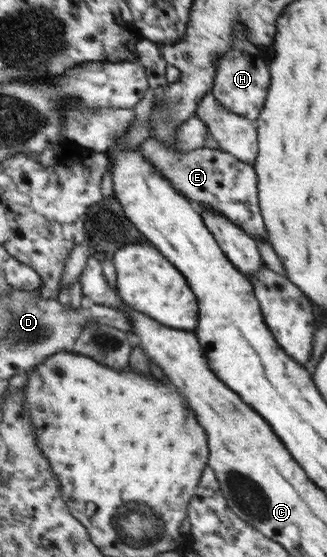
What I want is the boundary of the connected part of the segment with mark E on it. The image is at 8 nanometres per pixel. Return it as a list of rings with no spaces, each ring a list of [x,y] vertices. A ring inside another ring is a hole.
[[[150,137],[140,149],[144,157],[160,168],[160,172],[172,180],[179,192],[192,201],[194,206],[210,206],[212,210],[234,221],[253,238],[266,240],[267,231],[260,215],[257,196],[257,175],[250,164],[243,163],[223,150],[204,147],[186,152],[186,155],[176,155],[172,146],[158,141],[156,137]]]

